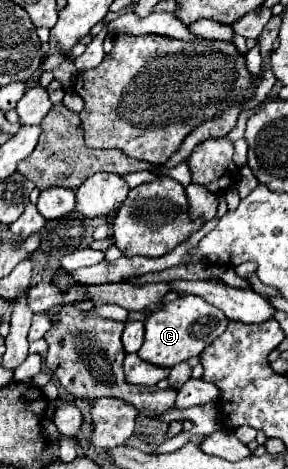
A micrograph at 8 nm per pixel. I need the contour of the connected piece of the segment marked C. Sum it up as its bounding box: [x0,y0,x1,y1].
[138,296,228,368]

